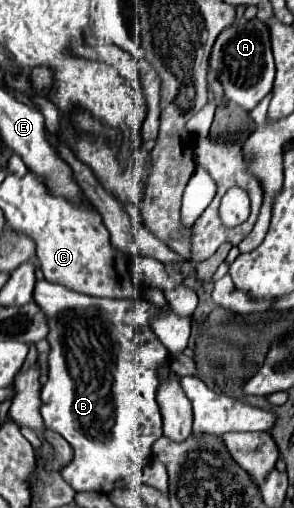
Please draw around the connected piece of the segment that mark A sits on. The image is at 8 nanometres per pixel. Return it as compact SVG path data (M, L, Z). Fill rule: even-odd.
M252 18L244 26L224 28L210 52L210 68L214 68L228 100L238 102L244 110L252 110L270 90L274 82L274 56L270 48L270 28L260 28L260 20Z

